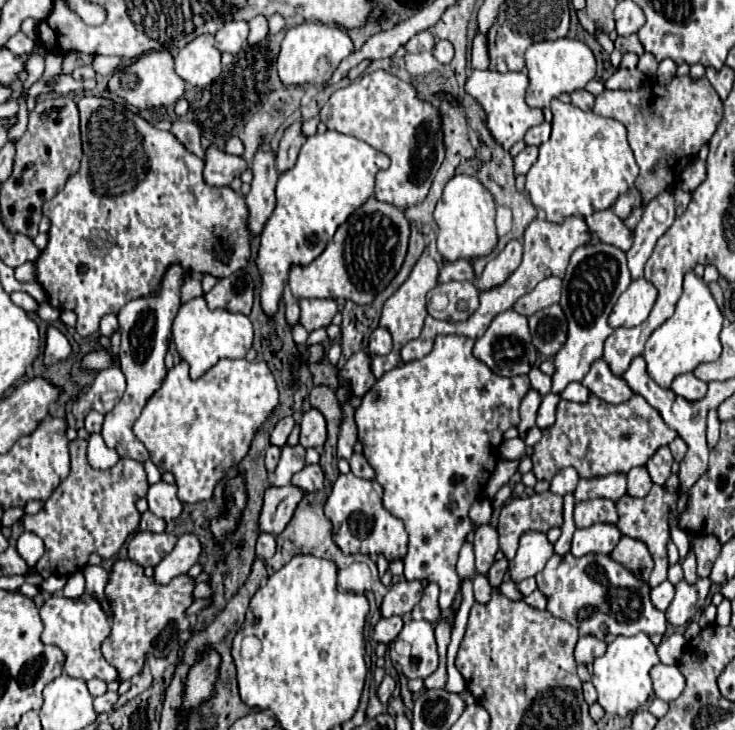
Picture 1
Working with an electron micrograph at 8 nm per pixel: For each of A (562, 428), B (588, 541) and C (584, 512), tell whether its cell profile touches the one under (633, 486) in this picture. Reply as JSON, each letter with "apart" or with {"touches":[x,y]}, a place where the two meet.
{"A":{"touches":[635,467]},"B":"apart","C":"apart"}

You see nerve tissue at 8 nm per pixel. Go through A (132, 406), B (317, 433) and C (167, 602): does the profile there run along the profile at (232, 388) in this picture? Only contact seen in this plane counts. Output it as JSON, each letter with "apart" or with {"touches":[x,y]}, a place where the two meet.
{"A":{"touches":[140,414]},"B":"apart","C":"apart"}

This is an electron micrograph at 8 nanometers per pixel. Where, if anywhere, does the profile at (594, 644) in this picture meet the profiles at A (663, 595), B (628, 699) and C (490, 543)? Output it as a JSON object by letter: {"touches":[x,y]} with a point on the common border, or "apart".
{"A":"apart","B":{"touches":[600,656]},"C":"apart"}

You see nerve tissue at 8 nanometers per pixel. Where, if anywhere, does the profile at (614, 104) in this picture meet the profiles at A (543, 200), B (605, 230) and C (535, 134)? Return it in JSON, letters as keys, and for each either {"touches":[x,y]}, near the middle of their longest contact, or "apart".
{"A":{"touches":[627,140]},"B":{"touches":[627,227]},"C":"apart"}

